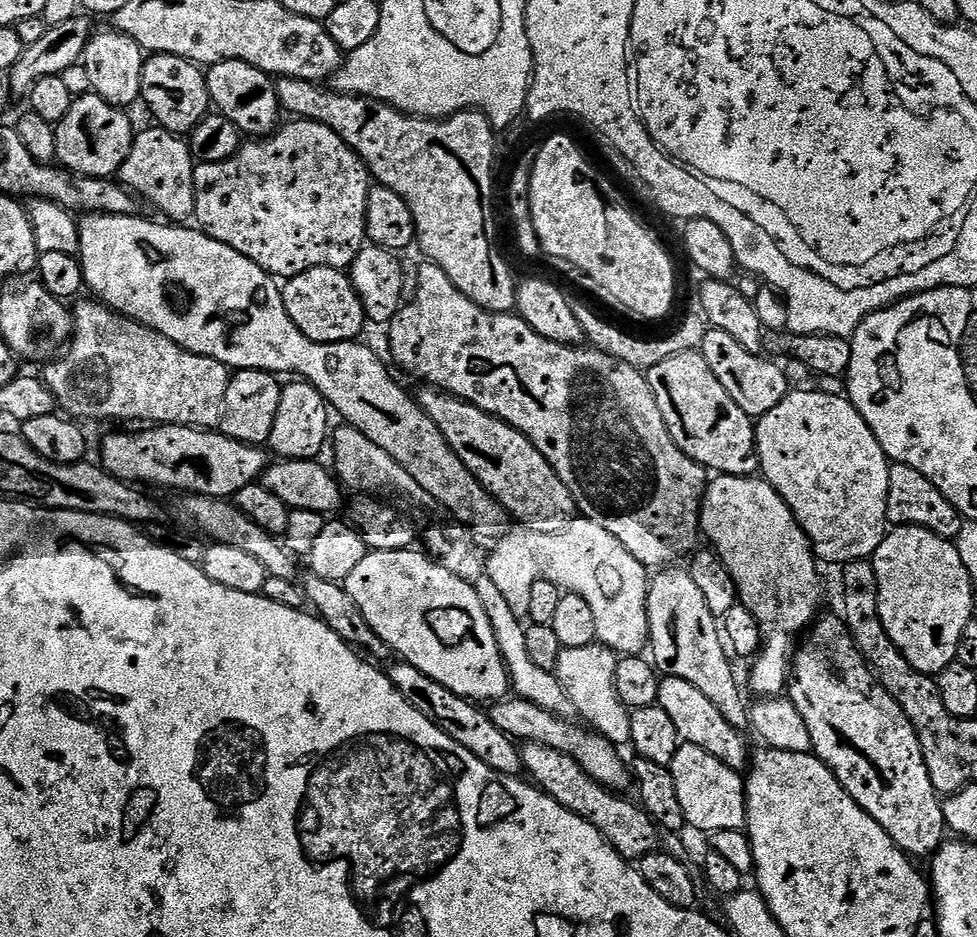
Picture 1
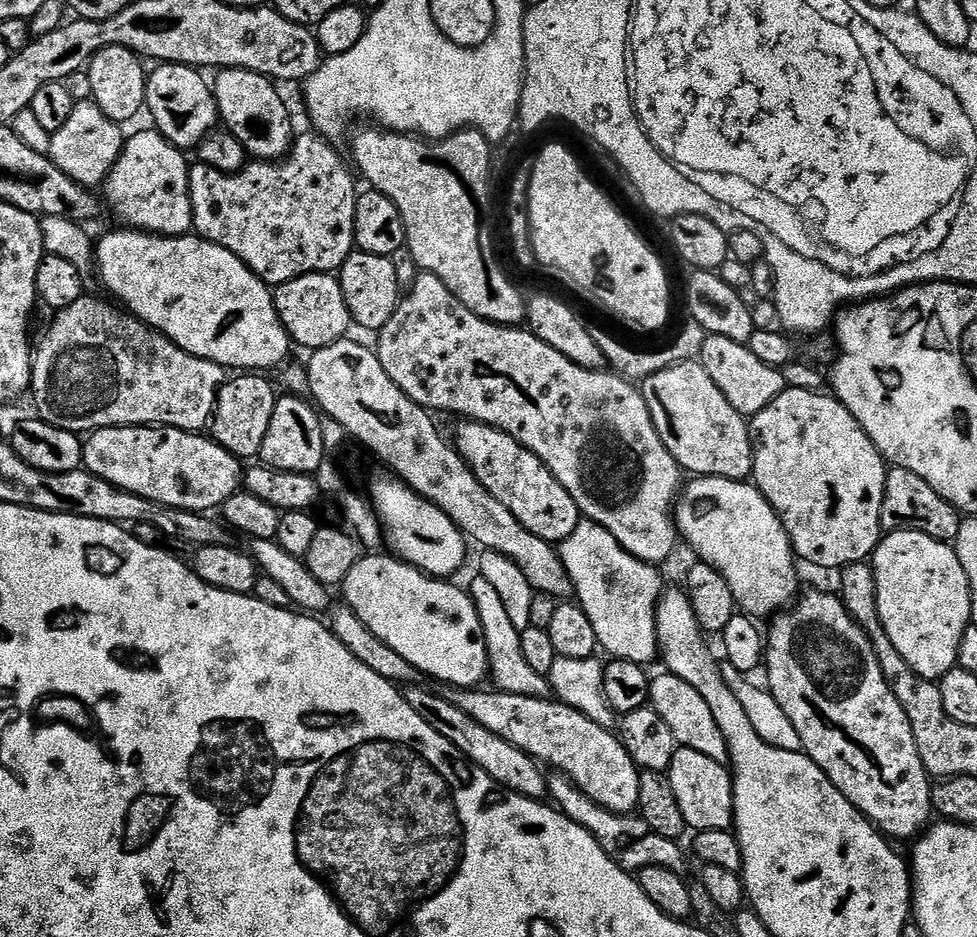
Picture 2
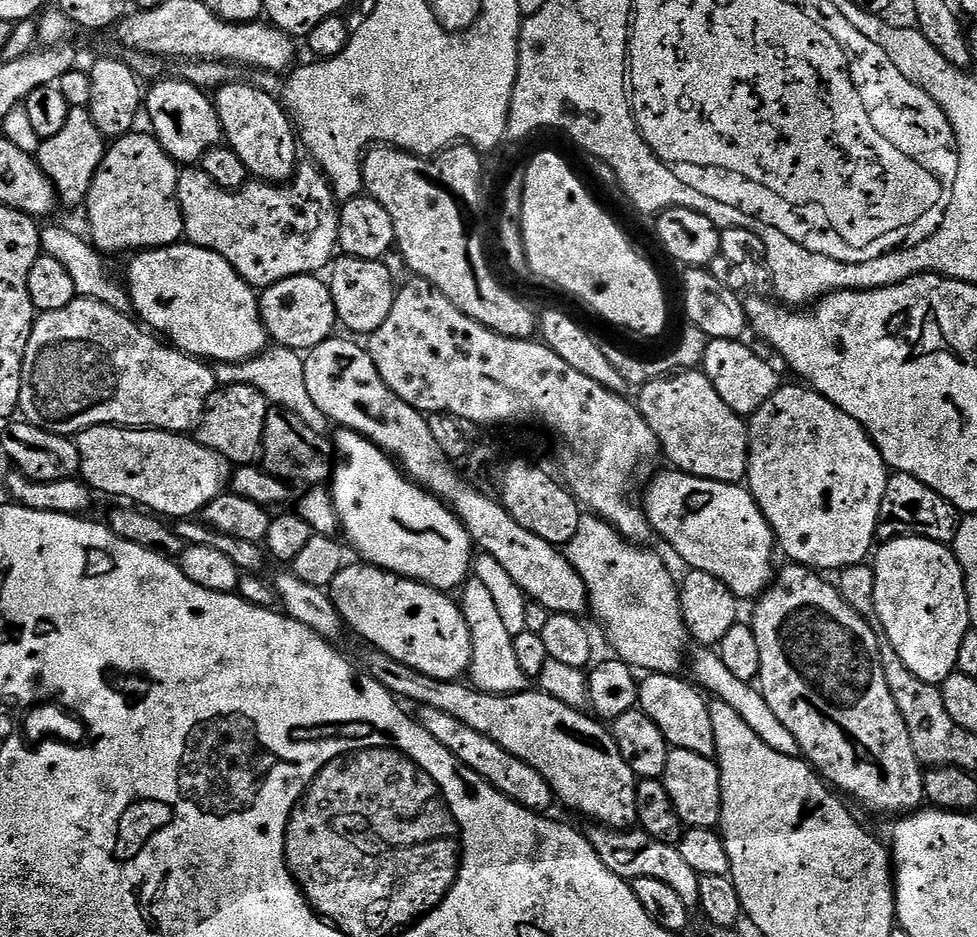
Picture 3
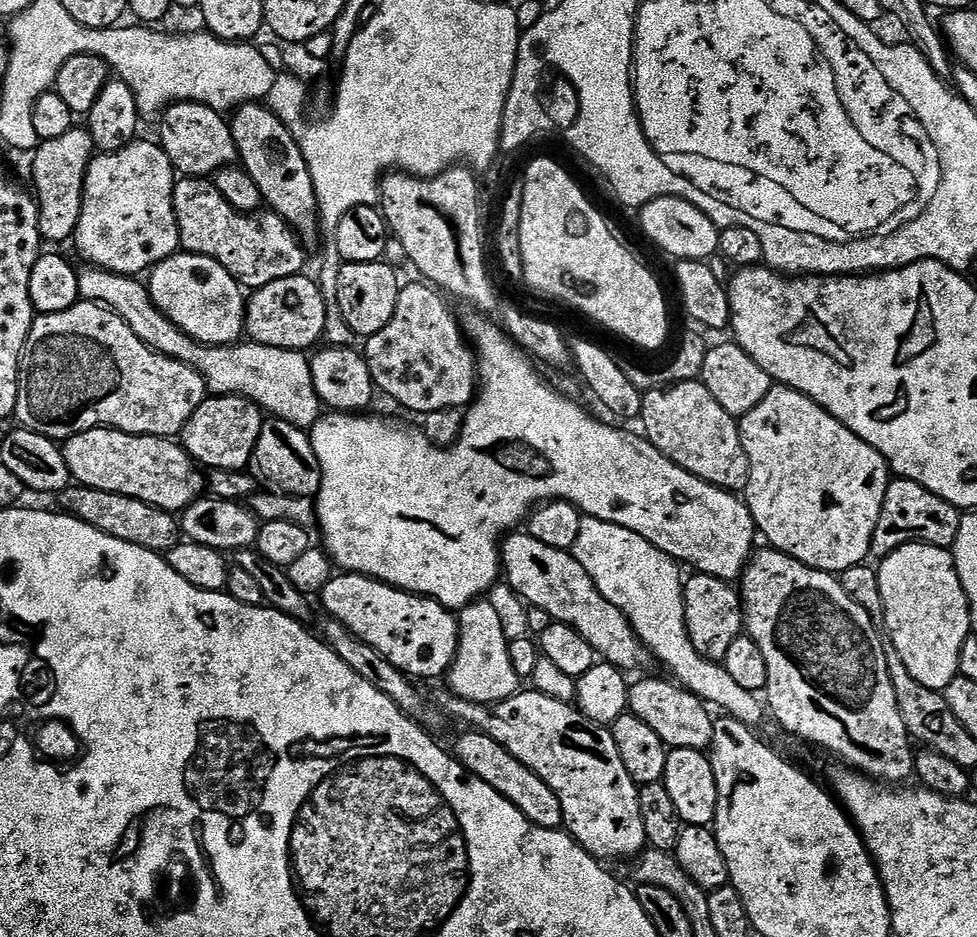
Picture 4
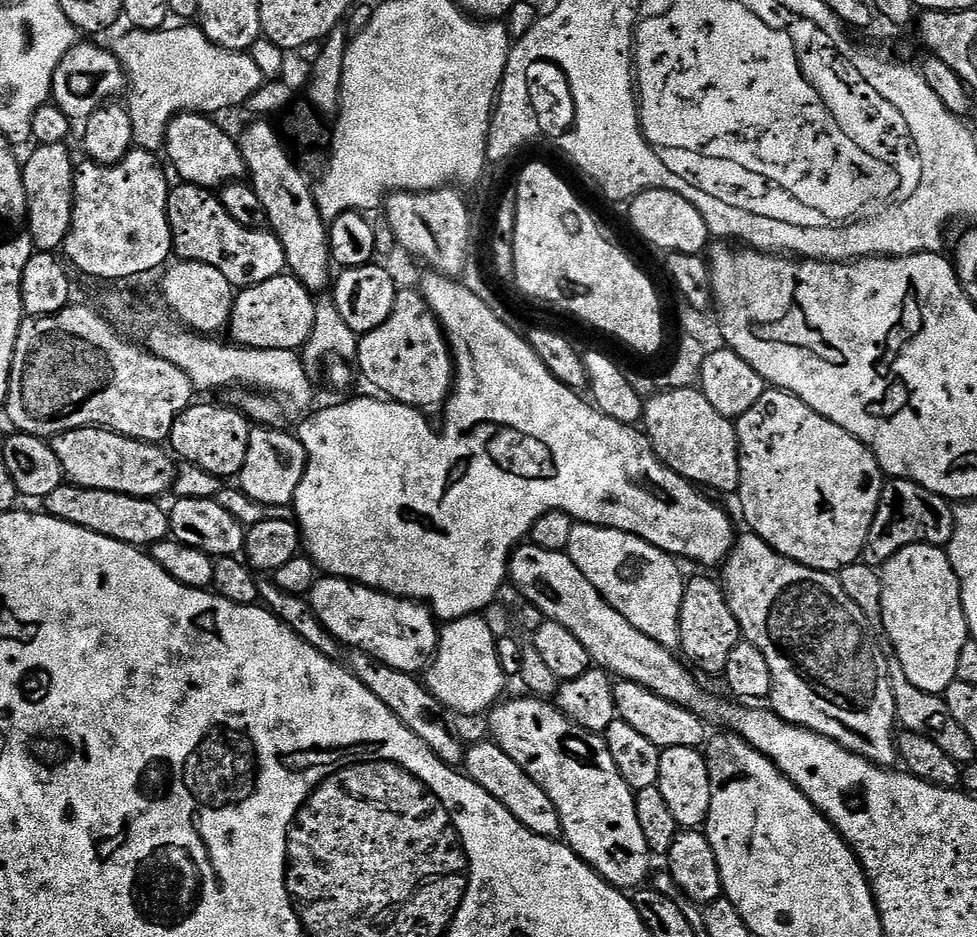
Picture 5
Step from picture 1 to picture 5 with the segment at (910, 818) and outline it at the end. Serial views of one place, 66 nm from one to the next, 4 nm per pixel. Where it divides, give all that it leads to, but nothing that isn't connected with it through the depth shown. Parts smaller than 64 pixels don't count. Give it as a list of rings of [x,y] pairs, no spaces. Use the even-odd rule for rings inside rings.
[[[751,530],[745,531],[745,536],[744,533],[737,535],[722,571],[724,597],[738,622],[741,637],[758,646],[770,666],[771,711],[787,724],[822,734],[873,764],[895,765],[898,757],[894,733],[898,721],[892,683],[888,677],[888,656],[880,649],[872,633],[873,625],[866,614],[854,606],[854,598],[842,590],[839,579],[833,573],[807,568],[778,554]]]

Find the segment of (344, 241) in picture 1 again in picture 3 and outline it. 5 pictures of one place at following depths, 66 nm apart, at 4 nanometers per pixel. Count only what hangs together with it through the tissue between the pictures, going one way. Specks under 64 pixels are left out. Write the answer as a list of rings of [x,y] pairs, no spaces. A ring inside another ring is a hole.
[[[312,162],[301,163],[298,168],[299,179],[316,180],[316,196],[300,196],[300,188],[296,182],[288,182],[281,186],[279,183],[263,183],[263,182],[248,182],[244,187],[232,191],[230,189],[220,188],[214,182],[214,178],[209,173],[203,171],[200,166],[184,166],[180,168],[180,177],[178,178],[178,202],[182,210],[182,218],[184,219],[184,234],[183,239],[187,243],[205,248],[211,252],[216,252],[222,258],[226,258],[226,262],[230,262],[230,266],[234,266],[234,270],[245,280],[248,285],[257,290],[263,290],[274,286],[278,282],[282,282],[286,278],[294,278],[295,276],[310,276],[320,274],[337,259],[338,249],[340,246],[340,209],[338,197],[332,190],[332,183],[323,176],[320,169]]]

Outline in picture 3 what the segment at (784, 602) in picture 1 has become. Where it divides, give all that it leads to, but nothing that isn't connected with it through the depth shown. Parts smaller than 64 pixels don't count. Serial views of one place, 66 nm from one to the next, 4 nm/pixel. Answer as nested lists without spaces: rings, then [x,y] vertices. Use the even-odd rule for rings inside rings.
[[[679,470],[667,471],[660,472],[653,478],[652,485],[648,488],[648,497],[642,500],[642,507],[648,513],[653,533],[657,537],[661,536],[689,564],[687,567],[691,571],[705,572],[718,578],[741,601],[755,601],[774,580],[774,537],[756,499],[747,487],[740,484],[714,482]]]

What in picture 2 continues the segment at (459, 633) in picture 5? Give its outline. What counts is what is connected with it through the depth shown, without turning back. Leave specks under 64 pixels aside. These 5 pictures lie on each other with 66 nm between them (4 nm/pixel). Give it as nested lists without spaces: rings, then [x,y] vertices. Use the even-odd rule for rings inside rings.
[[[480,574],[470,587],[470,595],[478,610],[478,618],[482,622],[484,631],[484,646],[488,650],[487,667],[492,668],[492,676],[496,679],[495,687],[502,692],[518,694],[519,696],[549,695],[549,682],[546,676],[538,674],[526,663],[526,657],[522,654],[522,642],[520,641],[520,628],[517,621],[510,614],[506,614],[506,606],[502,598],[498,598],[498,590],[486,582],[486,578]]]

